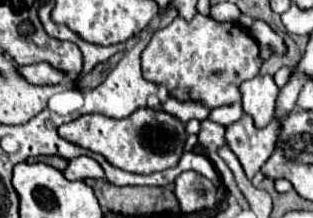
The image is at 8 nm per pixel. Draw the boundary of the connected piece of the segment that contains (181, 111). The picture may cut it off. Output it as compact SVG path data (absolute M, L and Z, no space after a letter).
M168 95L168 99L160 105L160 111L170 113L182 123L188 123L190 119L208 119L210 109L204 109L204 105L196 105L196 101L176 101L176 97Z

